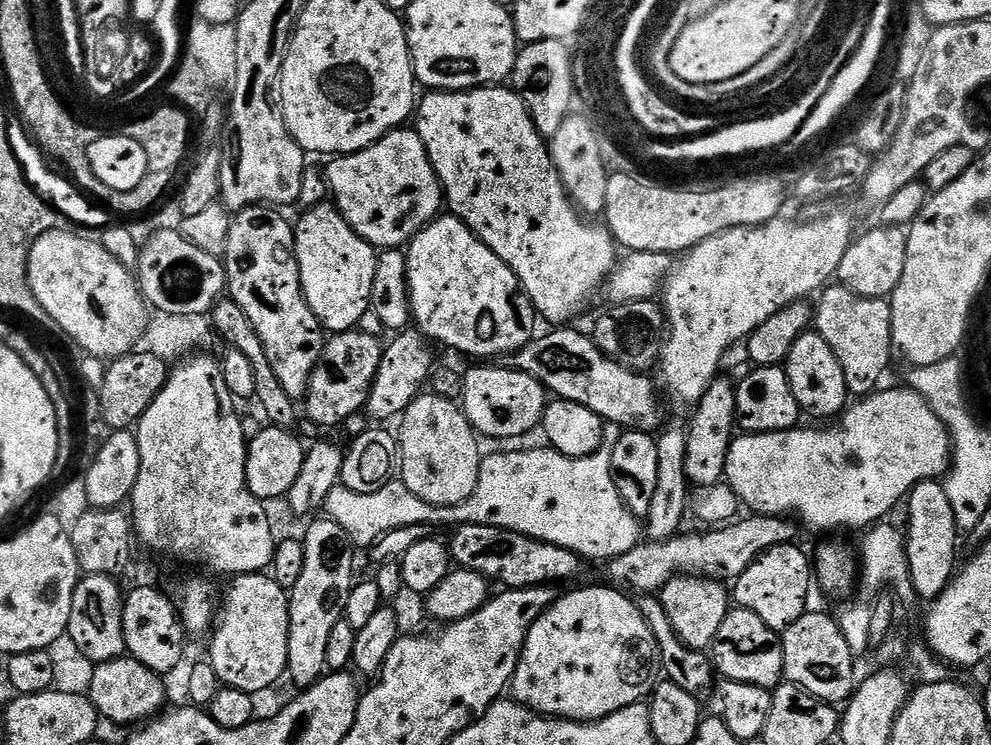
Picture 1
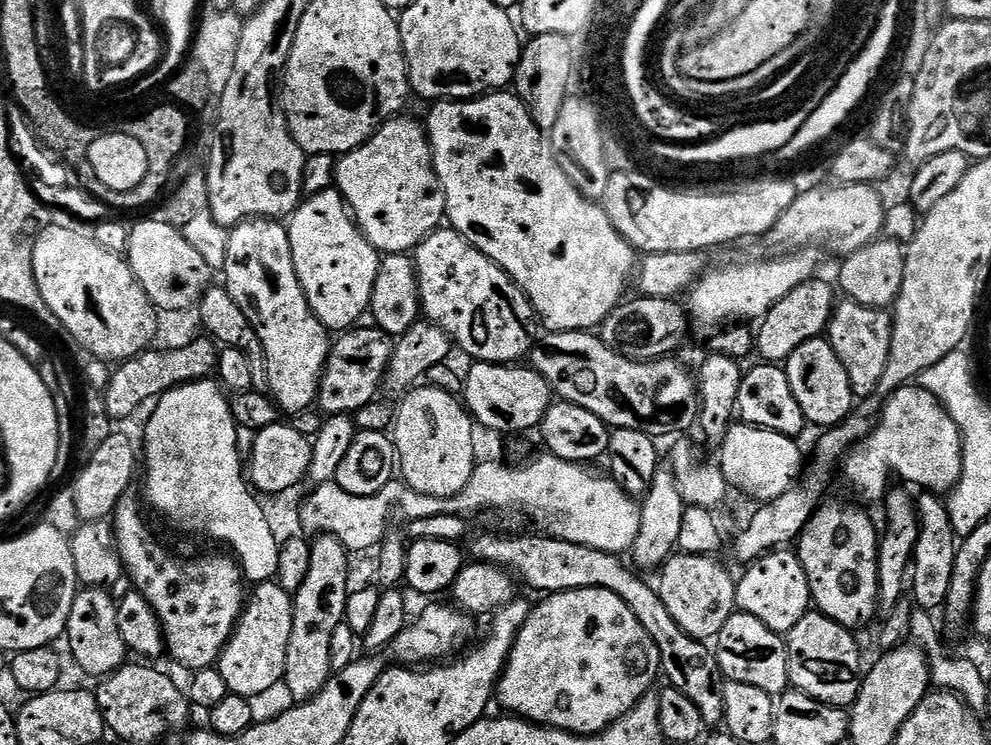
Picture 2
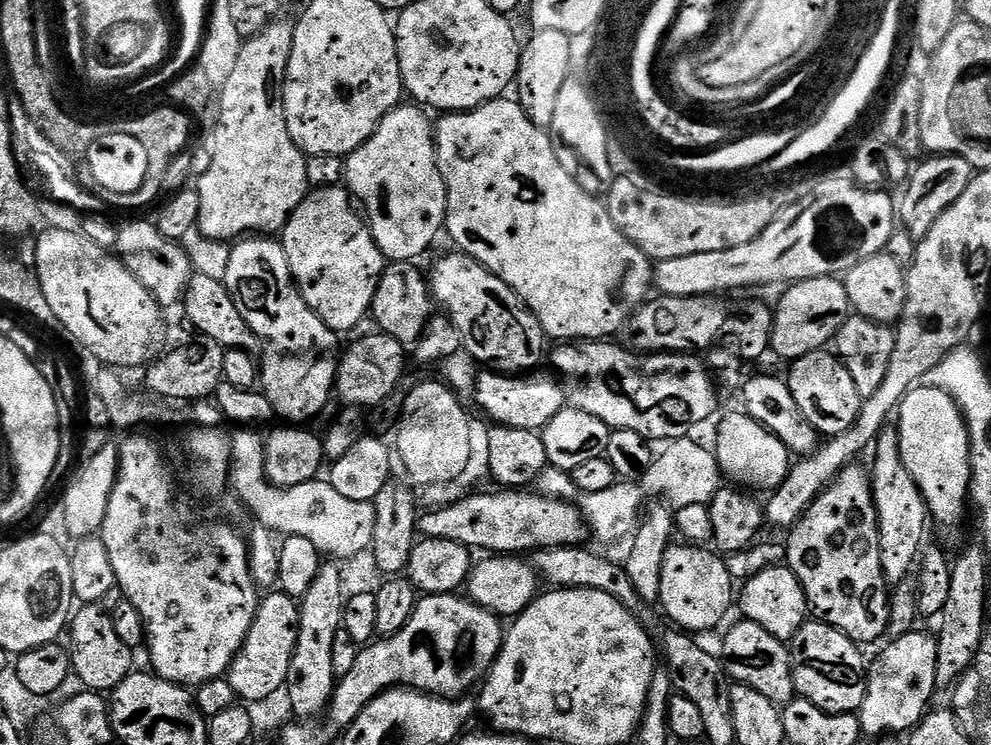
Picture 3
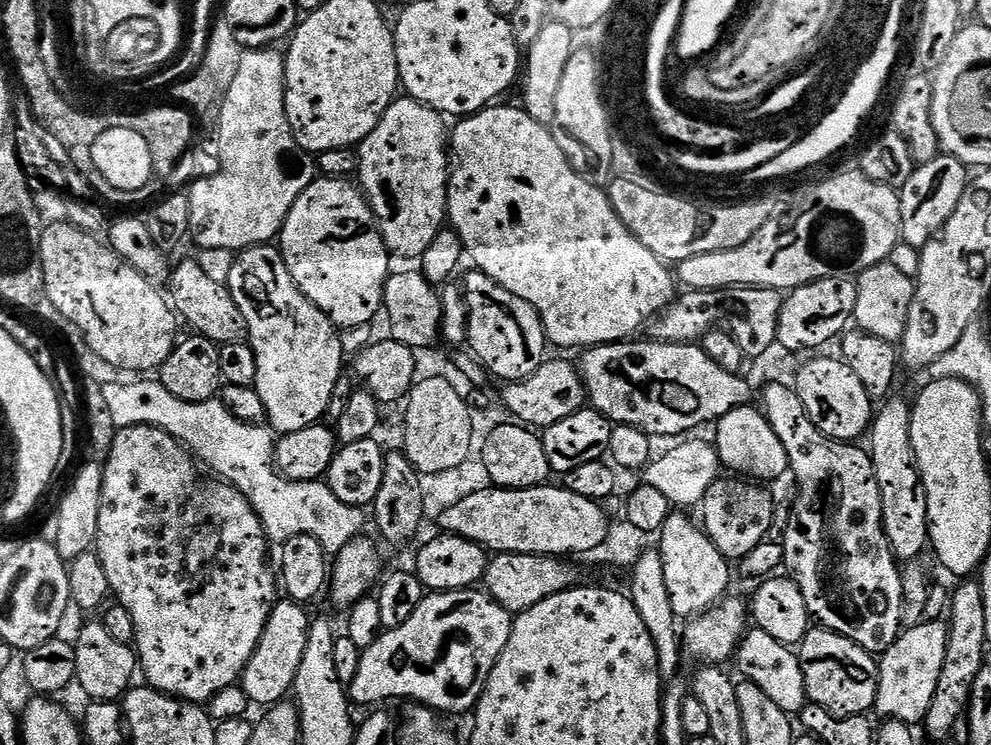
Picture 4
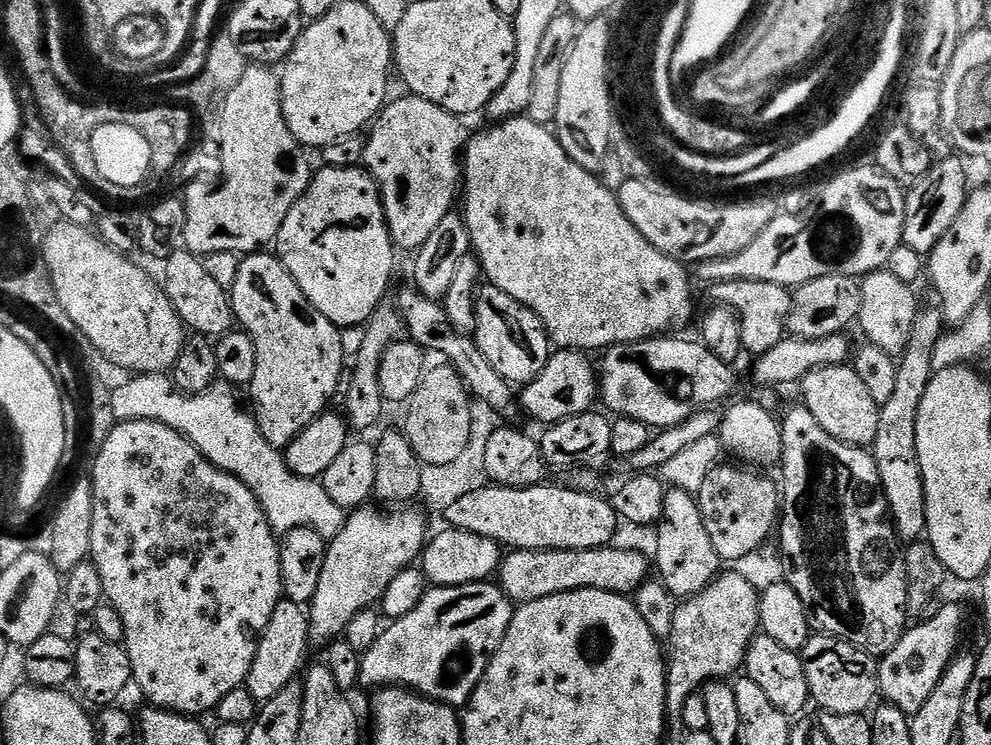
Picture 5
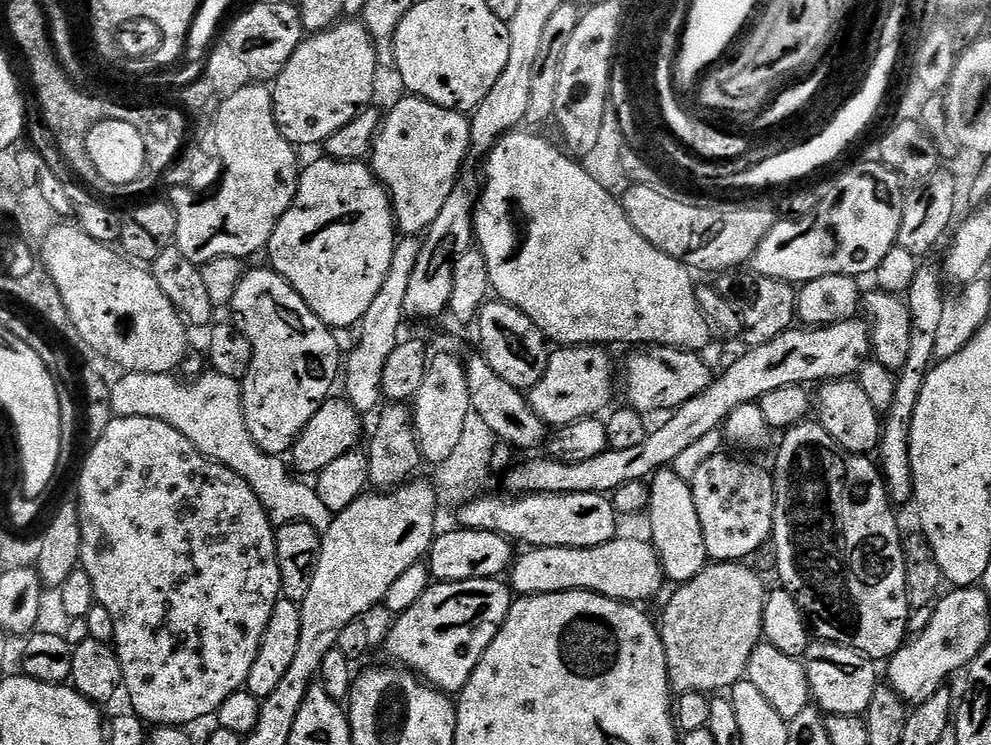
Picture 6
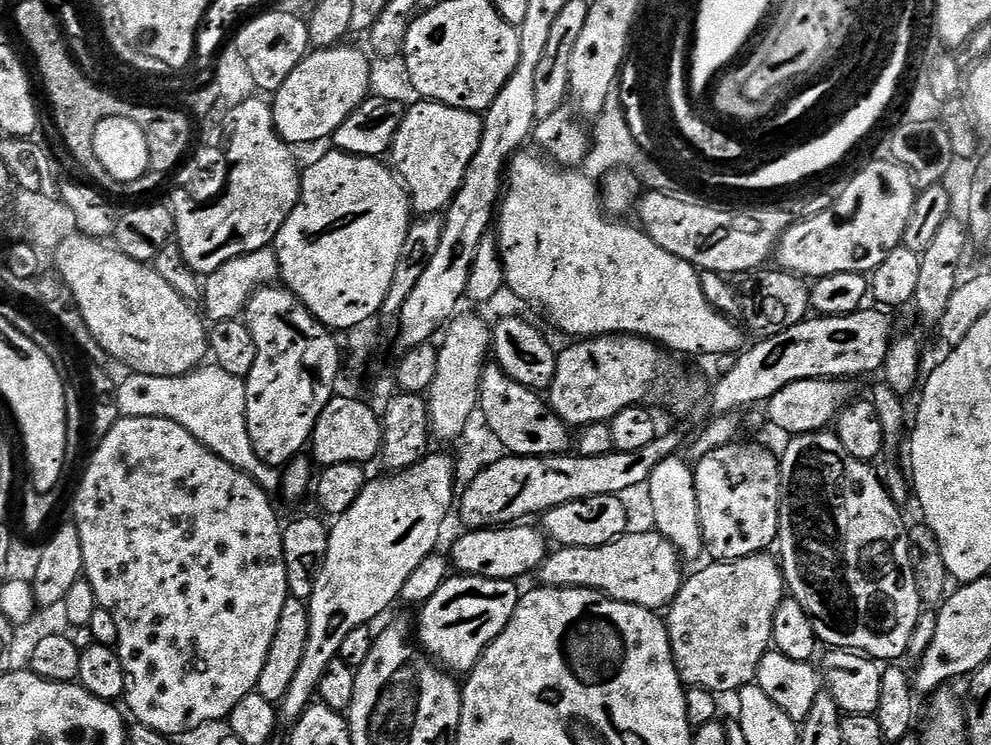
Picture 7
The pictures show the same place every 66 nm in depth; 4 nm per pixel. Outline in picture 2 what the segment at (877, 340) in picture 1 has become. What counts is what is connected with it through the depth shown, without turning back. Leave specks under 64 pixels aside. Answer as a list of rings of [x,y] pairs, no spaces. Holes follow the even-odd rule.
[[[847,298],[841,299],[832,310],[826,339],[834,354],[838,354],[838,362],[846,366],[853,397],[876,396],[878,382],[882,382],[882,374],[886,374],[886,362],[890,362],[892,353],[892,318],[891,311],[862,306]]]

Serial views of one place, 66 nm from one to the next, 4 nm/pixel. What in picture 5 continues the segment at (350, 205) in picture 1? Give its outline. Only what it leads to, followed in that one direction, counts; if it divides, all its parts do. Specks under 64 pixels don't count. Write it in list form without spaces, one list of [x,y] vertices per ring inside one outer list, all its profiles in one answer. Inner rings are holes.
[[[404,94],[401,100],[394,100],[381,111],[371,125],[366,136],[362,164],[376,179],[393,245],[397,249],[419,250],[426,238],[434,234],[438,222],[442,222],[442,218],[446,218],[446,214],[453,211],[455,204],[452,203],[455,200],[457,203],[458,185],[462,180],[462,153],[466,147],[465,121],[421,96]]]

